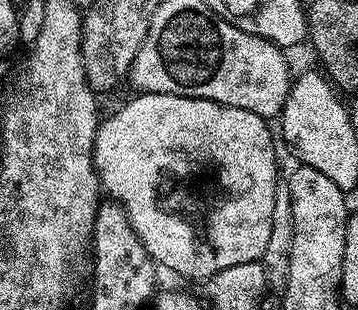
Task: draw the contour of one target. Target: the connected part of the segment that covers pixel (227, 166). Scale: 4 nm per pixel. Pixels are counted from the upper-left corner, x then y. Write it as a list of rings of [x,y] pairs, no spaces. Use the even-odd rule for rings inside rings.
[[[144,93],[134,94],[134,99],[129,99],[121,108],[118,109],[114,115],[109,115],[100,120],[97,124],[97,137],[95,140],[95,166],[97,168],[97,177],[101,180],[101,186],[104,194],[110,200],[116,201],[124,206],[127,217],[131,221],[131,229],[135,229],[135,233],[139,237],[139,241],[143,241],[143,245],[147,249],[147,253],[153,258],[154,264],[166,267],[169,271],[174,271],[177,275],[182,275],[185,279],[198,279],[204,281],[211,278],[215,273],[219,273],[223,269],[227,269],[231,265],[239,265],[240,263],[252,263],[260,260],[267,249],[267,241],[271,236],[271,215],[272,209],[275,206],[275,193],[279,184],[277,178],[277,151],[273,148],[273,135],[269,132],[270,124],[263,118],[255,113],[251,113],[247,109],[235,109],[227,105],[219,105],[215,101],[207,101],[206,99],[192,99],[191,97],[183,97],[182,95],[146,95]]]

